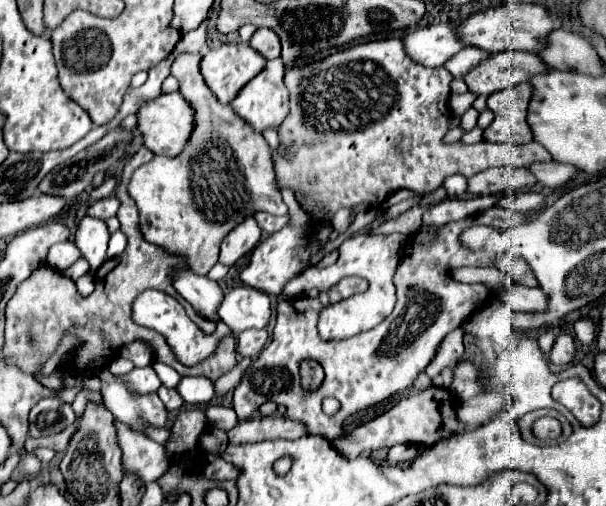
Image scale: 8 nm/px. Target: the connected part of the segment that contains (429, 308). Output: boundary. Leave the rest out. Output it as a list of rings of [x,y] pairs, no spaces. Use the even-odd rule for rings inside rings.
[[[467,216],[459,222],[449,222],[441,228],[439,238],[433,244],[419,248],[411,244],[409,250],[405,250],[395,272],[395,310],[381,322],[381,326],[375,326],[369,332],[343,342],[325,342],[317,329],[321,308],[315,308],[315,300],[281,300],[271,344],[263,348],[257,362],[243,372],[241,382],[233,392],[233,408],[237,416],[251,416],[261,402],[267,400],[283,402],[287,408],[286,418],[305,424],[307,434],[319,434],[333,441],[346,434],[343,428],[345,418],[383,402],[399,390],[411,388],[415,378],[423,374],[435,358],[441,340],[459,328],[459,324],[463,324],[463,320],[489,298],[489,288],[485,284],[461,284],[447,276],[447,270],[451,268],[493,266],[491,260],[485,260],[483,252],[469,252],[469,248],[463,248],[461,244],[461,232],[471,228],[473,220],[473,216]],[[303,360],[317,360],[325,368],[325,380],[313,392],[303,390],[299,382],[299,364]],[[329,396],[337,398],[341,404],[333,416],[327,416],[321,410],[323,398]]]

